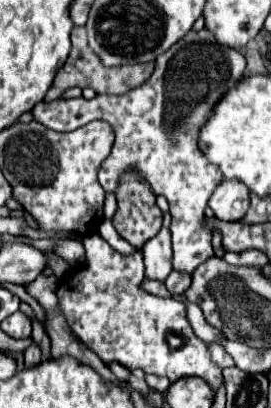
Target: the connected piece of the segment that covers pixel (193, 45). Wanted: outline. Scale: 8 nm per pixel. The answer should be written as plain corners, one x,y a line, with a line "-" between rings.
191,29
183,39
157,57
155,71
147,83
125,95
95,95
89,101
83,97
55,99
51,103
41,101
31,111
33,121
59,133
75,131
95,119
107,121
115,127
115,143
109,157
101,163
99,183
107,193
113,193
121,173
133,167
149,181
155,195
167,197
173,217
171,263
175,271
185,273
193,273
197,265
213,257
211,229
205,225
205,209
213,189
223,181
223,173
199,151
197,135
219,99
241,81
245,69
245,57
225,45
221,51
217,39
213,43
207,31
209,29

